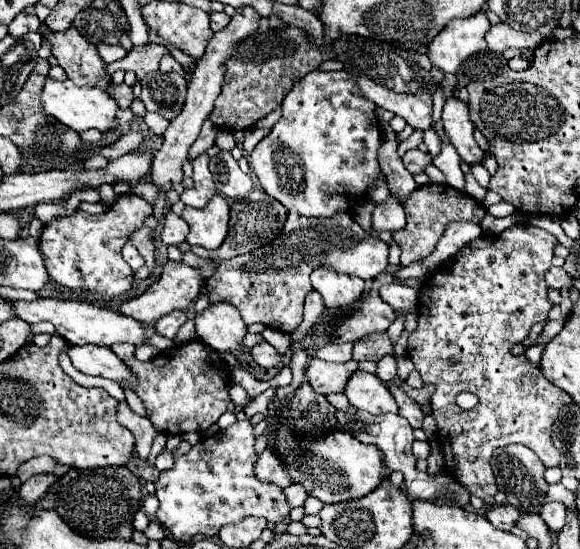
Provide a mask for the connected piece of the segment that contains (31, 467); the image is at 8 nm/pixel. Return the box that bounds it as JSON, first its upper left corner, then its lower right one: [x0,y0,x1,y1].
[17,455,71,481]

